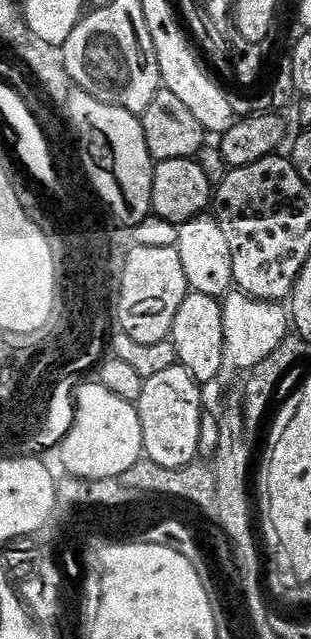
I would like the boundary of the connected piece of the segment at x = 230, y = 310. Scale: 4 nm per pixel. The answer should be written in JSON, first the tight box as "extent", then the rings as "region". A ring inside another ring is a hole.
{"extent":[222,289,291,378],"region":[[[235,289],[228,292],[224,298],[222,323],[225,329],[223,342],[224,378],[235,373],[247,373],[273,353],[281,341],[287,338],[291,331],[291,318],[284,304],[265,302],[255,299],[243,291]]]}

